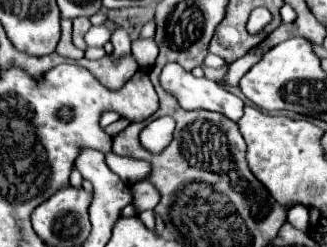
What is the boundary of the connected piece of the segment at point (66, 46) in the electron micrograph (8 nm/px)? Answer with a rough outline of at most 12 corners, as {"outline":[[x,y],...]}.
{"outline":[[61,21],[57,53],[69,59],[83,59],[83,51],[71,43],[71,21]]}

